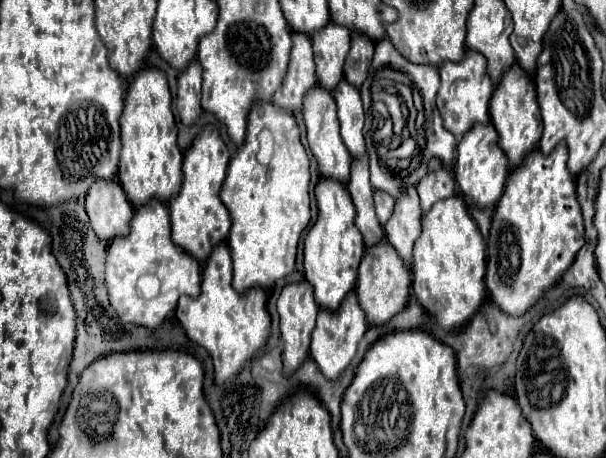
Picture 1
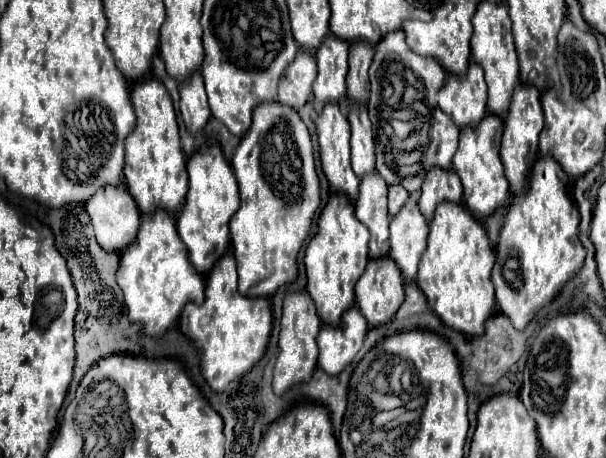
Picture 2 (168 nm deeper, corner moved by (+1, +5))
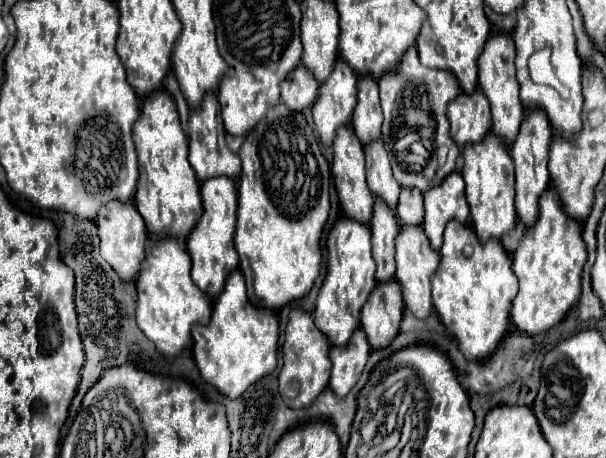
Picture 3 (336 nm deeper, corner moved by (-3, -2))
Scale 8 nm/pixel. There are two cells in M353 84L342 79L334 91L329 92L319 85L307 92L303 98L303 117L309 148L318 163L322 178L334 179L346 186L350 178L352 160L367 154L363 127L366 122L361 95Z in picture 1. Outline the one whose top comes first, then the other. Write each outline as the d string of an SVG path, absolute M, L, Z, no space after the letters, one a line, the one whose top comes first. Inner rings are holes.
M342 79L332 91L337 106L340 135L354 159L367 154L363 127L366 122L361 95L353 84Z
M315 85L313 89L307 92L303 98L302 109L305 128L307 132L307 142L309 148L318 163L318 170L322 178L334 179L346 186L350 178L350 167L354 157L350 154L349 149L345 145L341 135L340 126L338 124L337 106L334 102L332 92L329 92L319 85Z

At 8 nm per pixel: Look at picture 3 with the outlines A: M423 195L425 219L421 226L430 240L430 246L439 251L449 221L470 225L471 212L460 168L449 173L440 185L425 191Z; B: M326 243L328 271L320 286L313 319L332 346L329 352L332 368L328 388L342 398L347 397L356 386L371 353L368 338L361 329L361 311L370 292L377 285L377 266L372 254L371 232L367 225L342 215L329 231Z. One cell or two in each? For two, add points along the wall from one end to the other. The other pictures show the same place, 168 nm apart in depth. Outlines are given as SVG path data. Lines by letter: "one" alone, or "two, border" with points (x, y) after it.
A: one
B: two, border (360, 328), (351, 335), (346, 344), (332, 347)

